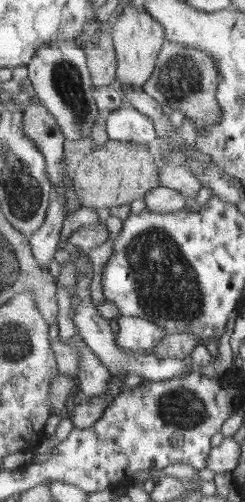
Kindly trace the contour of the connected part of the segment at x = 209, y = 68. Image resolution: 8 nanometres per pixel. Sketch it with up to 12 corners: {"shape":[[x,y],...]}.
{"shape":[[166,40],[144,90],[195,123],[222,122],[207,52]]}

